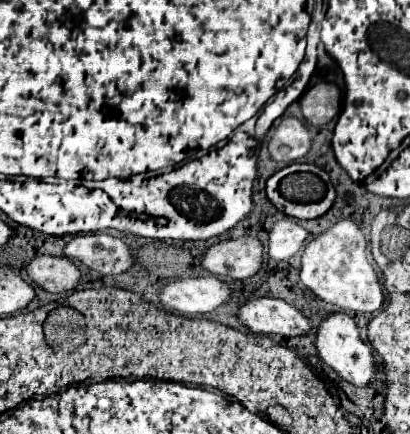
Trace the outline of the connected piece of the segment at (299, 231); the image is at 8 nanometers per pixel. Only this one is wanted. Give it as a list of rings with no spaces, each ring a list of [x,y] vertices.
[[[282,219],[268,231],[268,255],[270,259],[282,261],[292,257],[306,243],[308,231],[302,229],[294,219]]]

